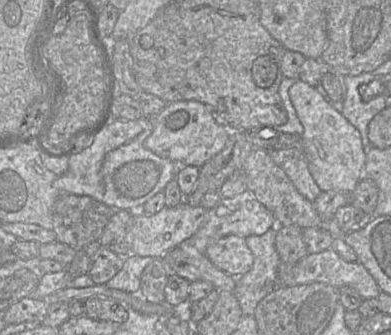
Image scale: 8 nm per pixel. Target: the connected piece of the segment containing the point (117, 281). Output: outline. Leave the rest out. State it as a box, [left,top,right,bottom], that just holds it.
[105,253,156,293]

